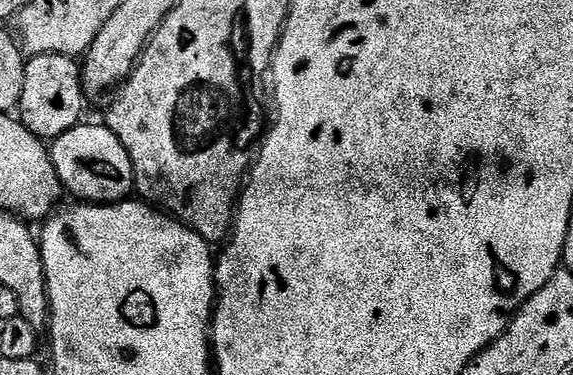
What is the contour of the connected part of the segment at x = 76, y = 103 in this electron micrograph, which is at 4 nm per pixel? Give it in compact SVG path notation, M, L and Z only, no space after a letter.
M33 54L25 61L18 117L35 138L51 140L81 125L85 95L80 81L81 63L61 54Z

